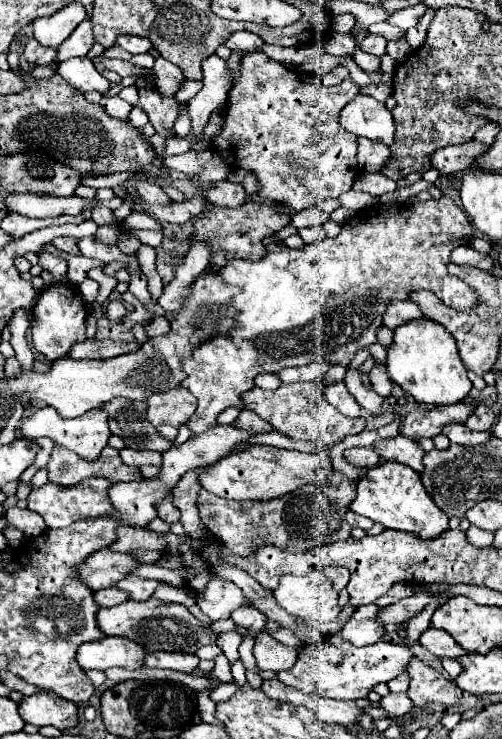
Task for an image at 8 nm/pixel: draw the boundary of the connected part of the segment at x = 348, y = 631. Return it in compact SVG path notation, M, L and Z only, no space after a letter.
M362 605L360 609L356 609L352 613L352 617L344 623L344 627L336 633L340 637L344 637L344 641L350 641L358 647L362 645L370 645L382 639L384 627L376 625L376 613L378 613L378 605Z

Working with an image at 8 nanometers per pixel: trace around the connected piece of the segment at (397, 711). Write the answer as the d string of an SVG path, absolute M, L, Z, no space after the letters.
M388 693L386 697L382 697L380 707L386 711L388 719L396 719L412 711L412 701L406 693Z

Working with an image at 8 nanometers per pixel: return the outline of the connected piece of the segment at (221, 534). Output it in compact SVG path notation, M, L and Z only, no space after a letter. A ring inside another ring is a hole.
M332 471L321 489L316 489L315 484L307 484L272 501L228 501L202 489L198 495L198 511L202 523L240 557L248 555L254 545L264 541L296 553L350 539L352 527L346 521L346 511L354 497L356 481L342 471Z

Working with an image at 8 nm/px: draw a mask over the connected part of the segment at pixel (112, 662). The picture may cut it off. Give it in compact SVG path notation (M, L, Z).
M104 637L100 641L80 645L76 661L84 671L106 671L112 667L138 669L144 663L144 653L146 651L134 641L124 637Z

